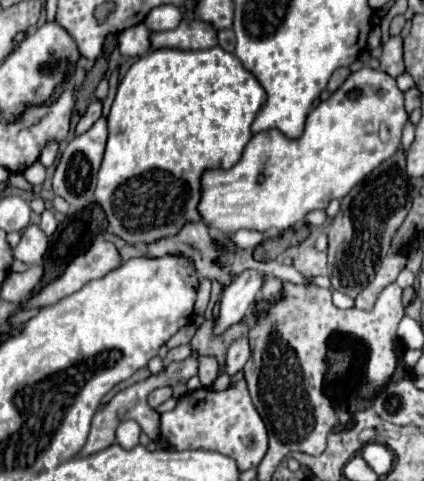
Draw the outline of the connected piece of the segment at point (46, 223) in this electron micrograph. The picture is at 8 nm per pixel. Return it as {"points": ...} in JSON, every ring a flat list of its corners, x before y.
{"points":[[44,210,44,212,42,212,40,228,42,228,42,232,44,232,46,236,52,236,52,234,54,234,54,230,58,228,58,220,54,218,54,214,52,214,50,210]]}

